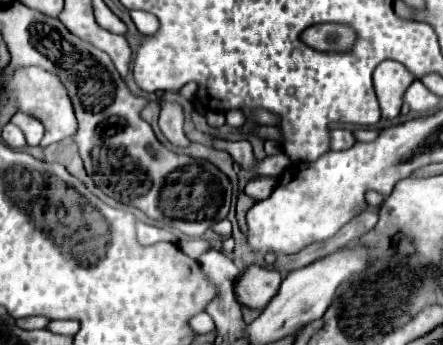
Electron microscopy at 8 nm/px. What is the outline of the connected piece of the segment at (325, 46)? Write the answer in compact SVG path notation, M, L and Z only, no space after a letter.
M316 24L302 32L302 42L320 52L342 52L352 46L354 32L342 24Z

